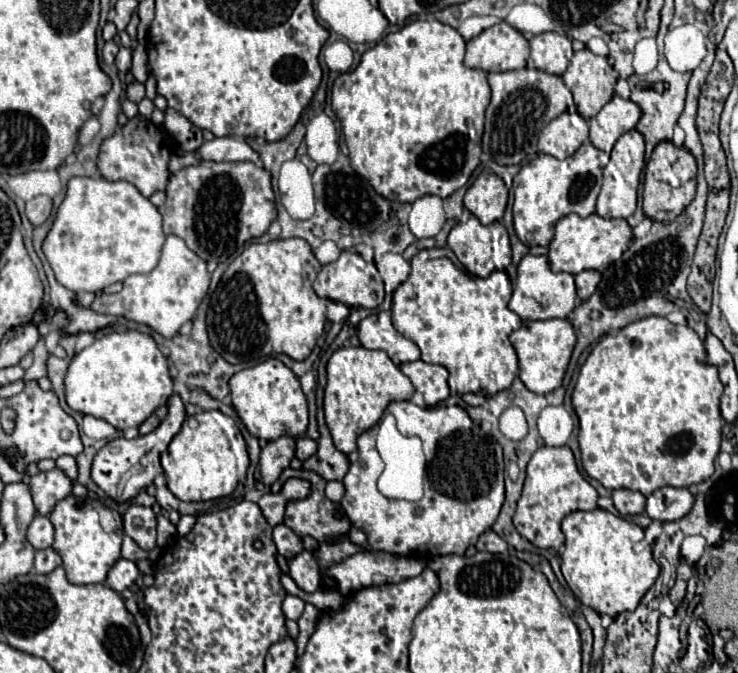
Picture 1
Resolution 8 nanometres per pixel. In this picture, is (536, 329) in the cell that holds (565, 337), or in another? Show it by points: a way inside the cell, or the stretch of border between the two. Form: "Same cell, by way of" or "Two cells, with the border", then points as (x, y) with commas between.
Same cell, by way of (566, 327)

